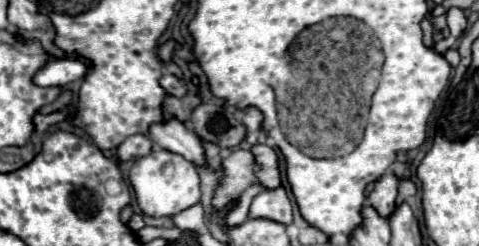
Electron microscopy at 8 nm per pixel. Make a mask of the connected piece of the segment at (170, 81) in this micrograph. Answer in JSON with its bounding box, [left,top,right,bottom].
[159,75,187,97]

